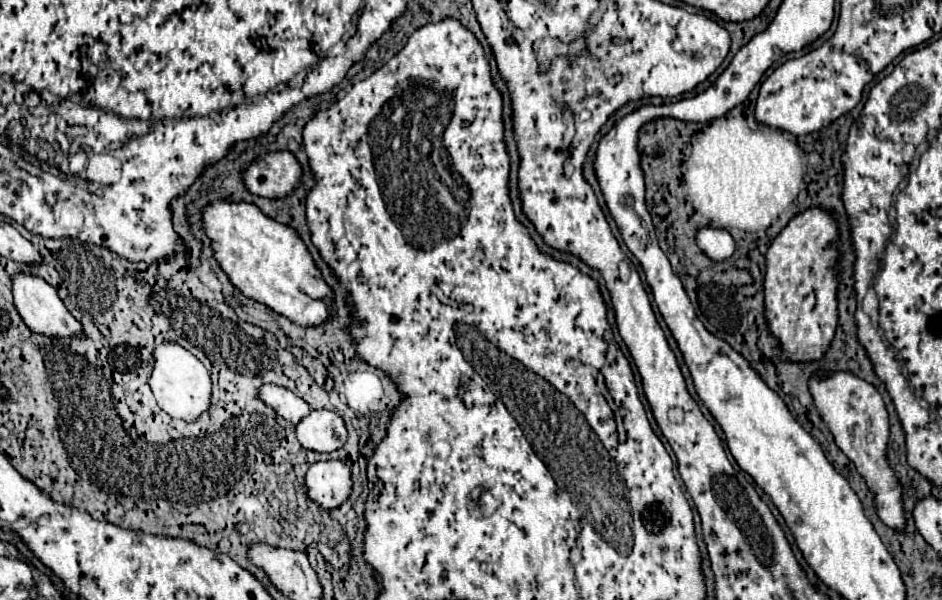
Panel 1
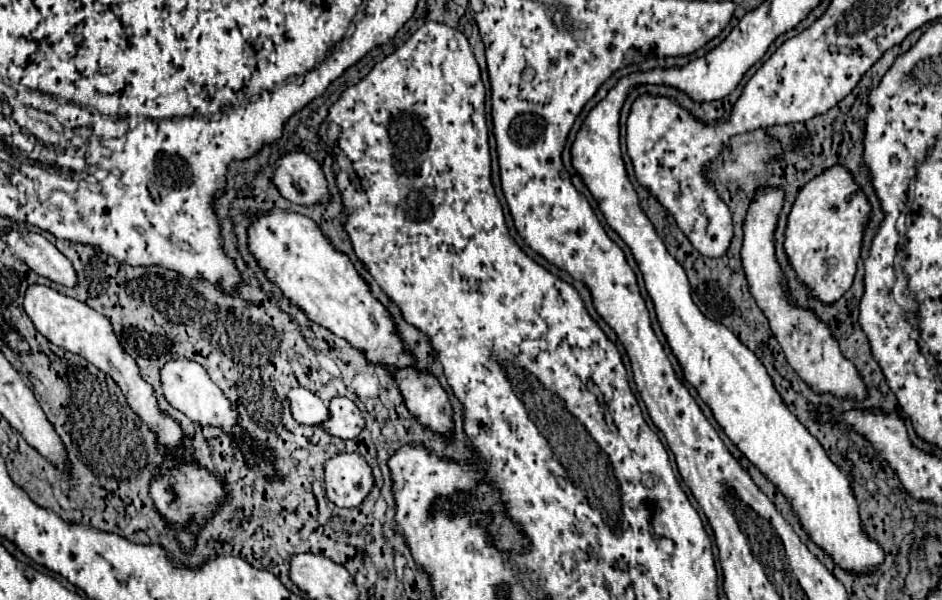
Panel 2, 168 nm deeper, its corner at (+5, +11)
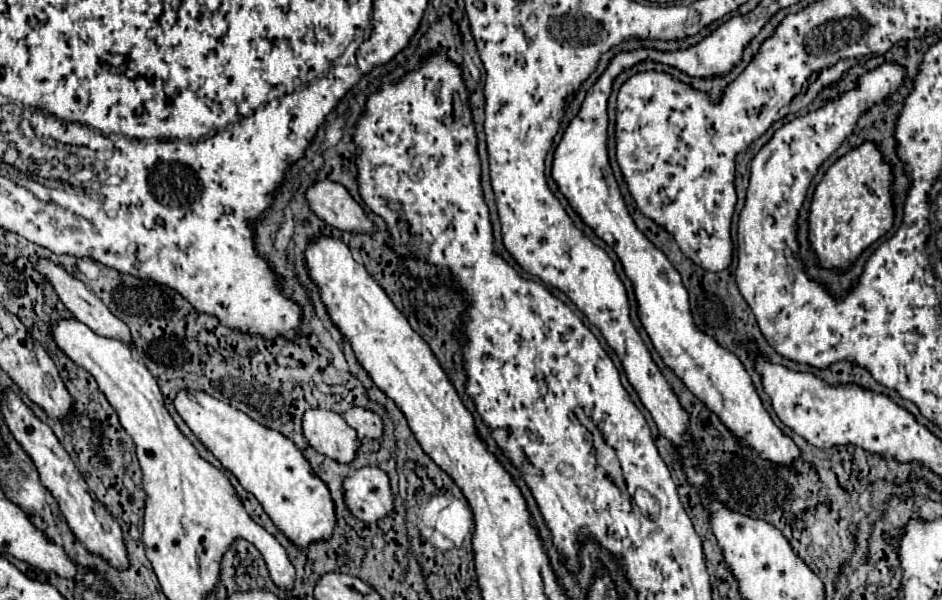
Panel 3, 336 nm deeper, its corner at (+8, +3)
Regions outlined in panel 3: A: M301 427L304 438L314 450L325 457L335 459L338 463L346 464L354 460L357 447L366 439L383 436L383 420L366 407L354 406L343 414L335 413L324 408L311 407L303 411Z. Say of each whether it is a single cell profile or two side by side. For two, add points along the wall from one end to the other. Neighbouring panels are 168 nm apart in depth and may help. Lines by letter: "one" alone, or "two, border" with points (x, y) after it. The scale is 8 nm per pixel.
A: two, border (342, 414), (341, 417), (355, 432), (360, 442)

